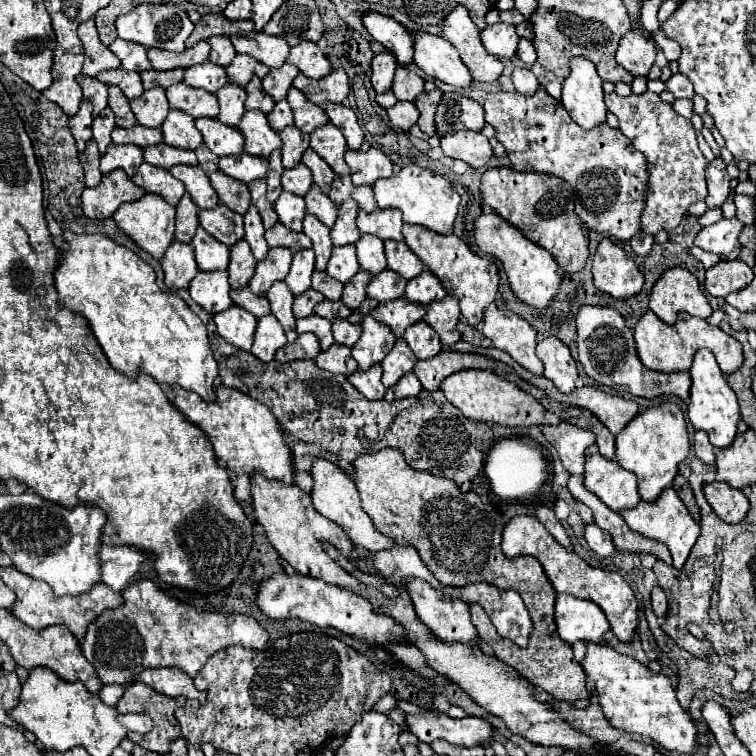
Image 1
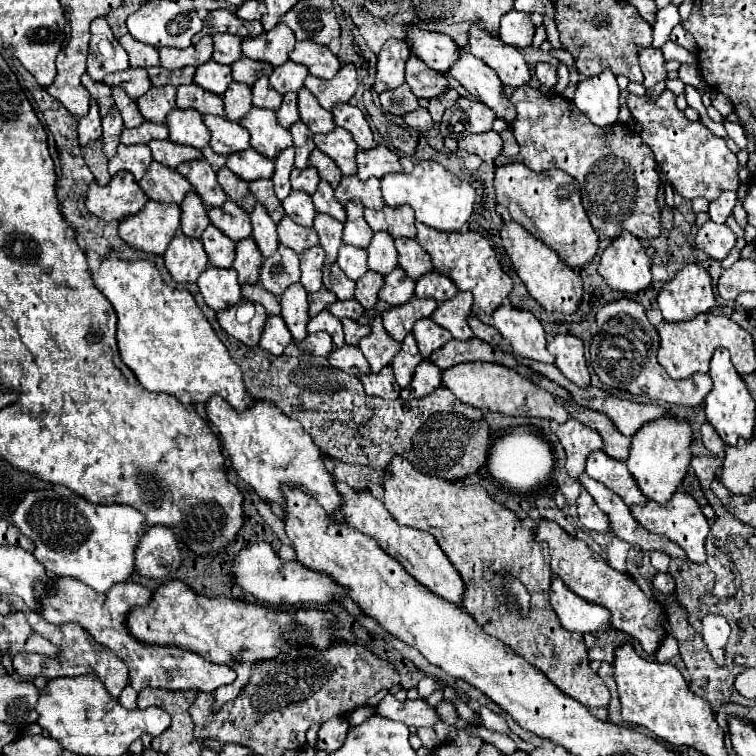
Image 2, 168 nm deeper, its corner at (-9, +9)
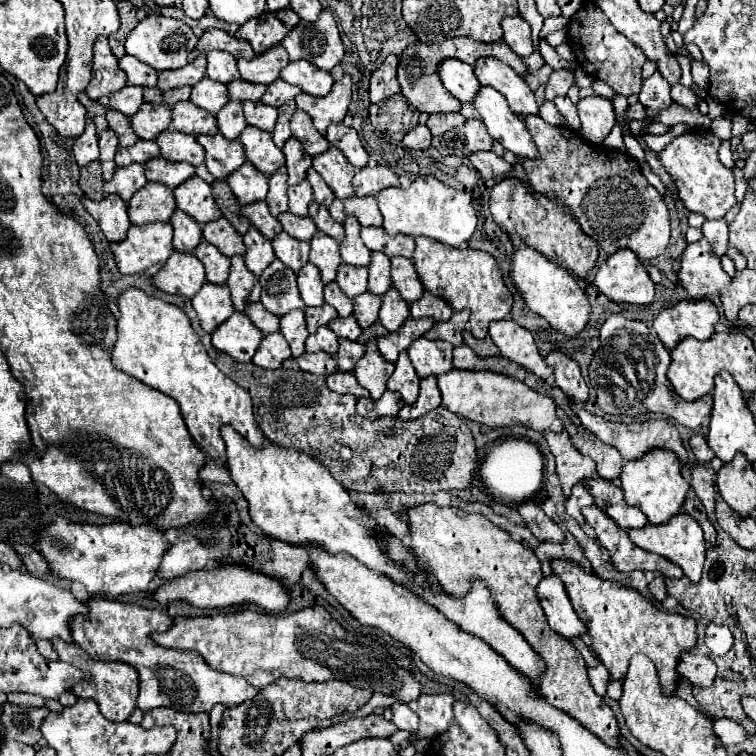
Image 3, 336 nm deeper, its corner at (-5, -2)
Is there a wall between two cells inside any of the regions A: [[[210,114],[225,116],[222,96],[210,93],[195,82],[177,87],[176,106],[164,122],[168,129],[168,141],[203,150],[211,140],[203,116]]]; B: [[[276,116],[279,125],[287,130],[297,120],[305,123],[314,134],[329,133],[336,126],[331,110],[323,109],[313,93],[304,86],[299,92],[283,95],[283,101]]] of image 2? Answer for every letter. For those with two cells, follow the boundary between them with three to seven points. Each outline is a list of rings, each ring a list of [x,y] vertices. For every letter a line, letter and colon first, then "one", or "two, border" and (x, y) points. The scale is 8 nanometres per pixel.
A: two, border (175, 106), (183, 109), (193, 109), (202, 116)
B: two, border (298, 92), (297, 110), (300, 119)

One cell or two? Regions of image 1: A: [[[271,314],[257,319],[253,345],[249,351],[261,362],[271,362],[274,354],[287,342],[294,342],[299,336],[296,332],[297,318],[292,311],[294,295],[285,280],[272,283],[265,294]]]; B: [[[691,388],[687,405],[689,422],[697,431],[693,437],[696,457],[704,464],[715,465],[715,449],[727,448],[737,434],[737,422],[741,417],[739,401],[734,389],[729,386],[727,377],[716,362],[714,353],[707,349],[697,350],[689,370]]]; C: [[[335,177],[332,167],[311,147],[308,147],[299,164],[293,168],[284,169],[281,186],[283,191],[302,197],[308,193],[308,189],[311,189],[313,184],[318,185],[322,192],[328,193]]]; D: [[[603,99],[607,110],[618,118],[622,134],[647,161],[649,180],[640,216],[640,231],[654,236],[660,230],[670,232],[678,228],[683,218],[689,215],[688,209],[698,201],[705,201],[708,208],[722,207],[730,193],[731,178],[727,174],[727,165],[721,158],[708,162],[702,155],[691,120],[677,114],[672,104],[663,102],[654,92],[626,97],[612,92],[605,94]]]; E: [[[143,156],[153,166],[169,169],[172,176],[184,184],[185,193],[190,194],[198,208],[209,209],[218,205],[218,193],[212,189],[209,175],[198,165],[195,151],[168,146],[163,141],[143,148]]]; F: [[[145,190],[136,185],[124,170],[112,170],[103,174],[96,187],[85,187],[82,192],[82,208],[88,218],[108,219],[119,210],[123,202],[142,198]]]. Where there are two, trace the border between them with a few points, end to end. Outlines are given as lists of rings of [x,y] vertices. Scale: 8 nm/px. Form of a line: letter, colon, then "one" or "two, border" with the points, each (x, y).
A: two, border (272, 313), (281, 326), (287, 341)
B: two, border (697, 431), (702, 430), (715, 448)
C: two, border (300, 161), (311, 171), (313, 183)
D: two, border (709, 162), (704, 170), (706, 182), (705, 200)
E: two, border (197, 165), (177, 164), (168, 168)
F: one

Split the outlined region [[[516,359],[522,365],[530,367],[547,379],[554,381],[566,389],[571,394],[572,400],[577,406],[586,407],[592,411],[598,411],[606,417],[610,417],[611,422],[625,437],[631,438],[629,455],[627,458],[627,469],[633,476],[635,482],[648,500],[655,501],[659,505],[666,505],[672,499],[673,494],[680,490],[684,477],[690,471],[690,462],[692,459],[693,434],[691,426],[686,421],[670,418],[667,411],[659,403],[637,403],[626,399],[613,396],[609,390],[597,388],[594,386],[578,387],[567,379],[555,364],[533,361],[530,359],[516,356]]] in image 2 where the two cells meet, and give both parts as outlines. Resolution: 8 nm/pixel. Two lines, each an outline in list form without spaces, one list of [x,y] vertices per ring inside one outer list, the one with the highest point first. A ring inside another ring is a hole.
[[[516,356],[516,359],[519,360],[522,365],[530,367],[533,371],[537,371],[537,373],[540,373],[544,377],[547,377],[547,379],[554,381],[554,383],[557,383],[560,387],[566,389],[566,391],[571,394],[572,400],[574,400],[574,403],[576,403],[577,406],[586,407],[592,411],[598,411],[606,415],[606,417],[610,417],[613,425],[615,425],[619,432],[622,435],[625,435],[625,437],[632,438],[636,435],[639,429],[642,429],[643,426],[645,426],[645,424],[649,424],[651,421],[660,419],[660,417],[668,416],[666,409],[659,403],[634,403],[633,401],[628,401],[626,399],[613,396],[611,392],[608,392],[609,390],[604,390],[594,386],[589,386],[586,388],[578,387],[578,385],[573,384],[570,379],[567,379],[567,377],[559,371],[559,368],[555,364],[533,361],[519,356]]]
[[[670,416],[660,417],[645,424],[631,438],[627,469],[645,498],[659,505],[666,505],[673,494],[680,490],[684,477],[690,471],[692,440],[693,434],[689,423]]]

